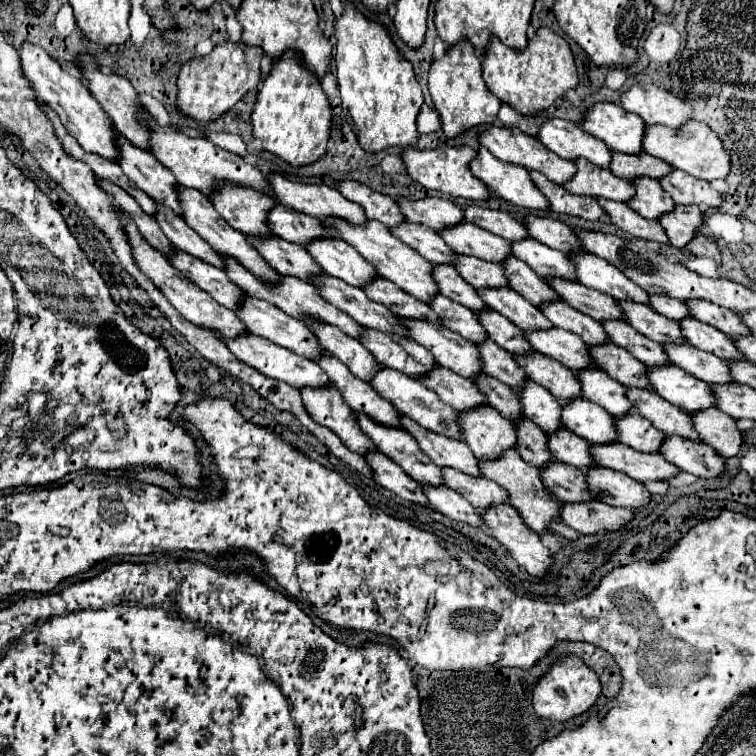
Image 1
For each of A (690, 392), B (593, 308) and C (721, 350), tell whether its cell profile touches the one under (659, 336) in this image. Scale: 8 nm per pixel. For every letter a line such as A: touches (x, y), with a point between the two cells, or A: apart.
A: apart
B: touches (620, 309)
C: touches (681, 330)

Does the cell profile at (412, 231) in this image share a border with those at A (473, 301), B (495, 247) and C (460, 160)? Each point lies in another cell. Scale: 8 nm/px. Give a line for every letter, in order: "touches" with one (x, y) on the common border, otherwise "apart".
A: touches (442, 264)
B: touches (445, 242)
C: apart

